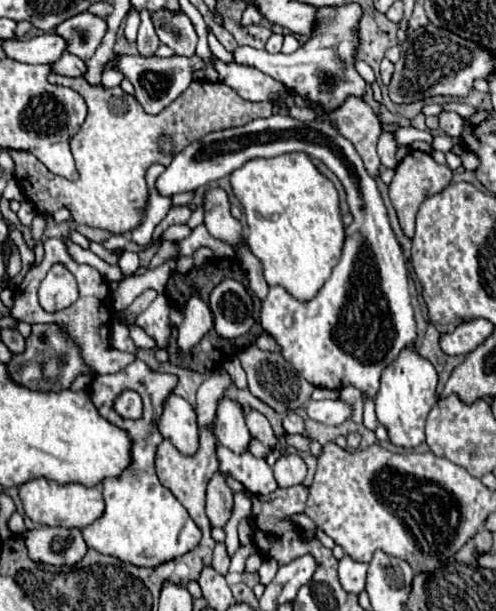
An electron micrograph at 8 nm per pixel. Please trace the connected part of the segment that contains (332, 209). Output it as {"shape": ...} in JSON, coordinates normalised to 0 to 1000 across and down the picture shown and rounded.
{"shape":[[[601,247],[601,250],[573,250],[548,260],[504,260],[484,277],[464,283],[464,300],[472,309],[472,319],[484,326],[500,365],[500,404],[504,411],[528,427],[532,434],[532,453],[540,466],[569,466],[605,493],[629,489],[641,473],[653,466],[653,460],[665,453],[669,437],[681,430],[690,417],[690,398],[694,398],[694,368],[685,358],[685,339],[681,339],[681,316],[669,303],[669,296],[649,286],[629,260]]]}

